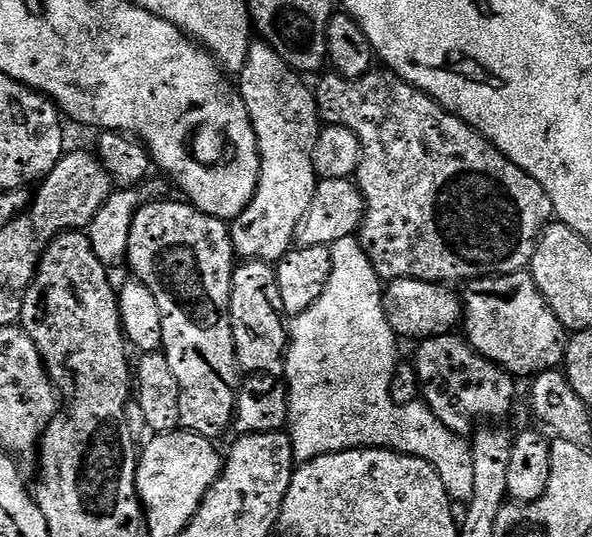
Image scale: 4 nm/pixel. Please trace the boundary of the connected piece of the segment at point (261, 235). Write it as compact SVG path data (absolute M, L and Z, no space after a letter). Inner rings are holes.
M254 40L250 43L250 51L248 52L248 64L244 64L241 74L237 75L236 85L238 93L242 95L244 104L250 113L252 120L252 128L256 132L256 144L258 145L258 155L260 156L260 176L258 177L258 191L254 193L254 199L248 204L248 208L244 208L244 212L240 212L238 218L233 219L230 226L230 239L234 241L234 253L239 259L253 260L255 262L268 262L277 264L288 251L295 245L298 231L303 220L306 219L308 208L312 204L312 200L316 196L316 188L318 187L320 177L315 166L314 154L317 151L318 135L324 129L324 123L318 113L318 100L313 89L306 87L306 82L299 71L294 70L284 60L284 56L280 56L280 52L276 52L276 48L272 48L272 44L263 40Z

